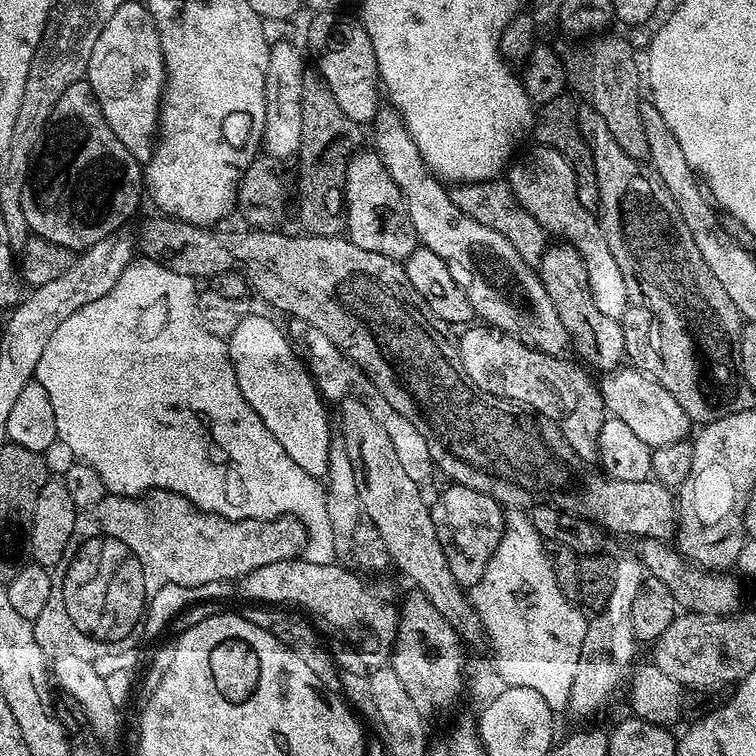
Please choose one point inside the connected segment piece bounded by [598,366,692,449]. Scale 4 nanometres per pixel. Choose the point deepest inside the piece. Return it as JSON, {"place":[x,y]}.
{"place":[631,396]}

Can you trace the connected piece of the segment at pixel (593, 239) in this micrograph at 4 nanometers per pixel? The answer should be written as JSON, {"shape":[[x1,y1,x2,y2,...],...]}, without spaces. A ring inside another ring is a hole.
{"shape":[[543,146,535,147,530,149,521,160,516,158,511,161,506,172,508,187,516,195,517,202,544,227,545,233,552,235,553,232,556,235,553,237,559,238,563,243,572,245,574,250,578,250,578,254,586,266,588,285,590,286,590,294,594,298,594,306,598,306,598,310,602,310,602,314,606,314,606,318,623,321,628,309,626,281,622,279,622,269,619,268,618,262,614,262,614,254,610,254,610,246,606,242,604,231,600,229,599,219,593,213,584,209,582,202,578,202,576,169,573,168,569,160,562,158,562,154,558,154,558,150]]}

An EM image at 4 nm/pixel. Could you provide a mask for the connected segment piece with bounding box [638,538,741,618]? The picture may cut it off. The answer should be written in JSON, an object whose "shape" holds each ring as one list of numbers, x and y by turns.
{"shape":[[647,538,639,541,638,555,645,569,655,579,661,580,674,594,677,605,689,613,699,613,705,617,731,617,739,613,740,584,732,574,717,574,715,571,701,570,693,566,677,551,663,540,650,540]]}

